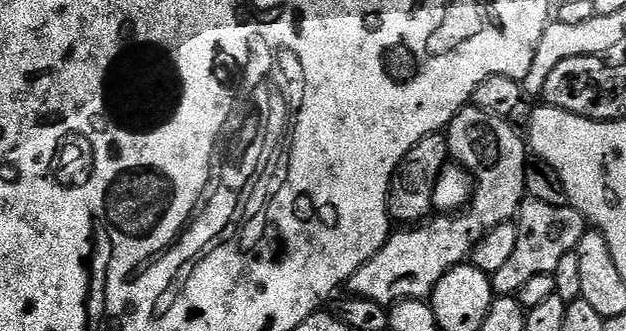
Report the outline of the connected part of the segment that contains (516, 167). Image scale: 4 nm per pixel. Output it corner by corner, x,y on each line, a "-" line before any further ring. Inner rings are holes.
473,105
462,108
444,134
453,162
465,168
473,180
473,196
465,209
453,214
439,214
421,225
398,229
348,284
351,296
383,305
405,299
429,300
436,285
453,267
461,267
474,254
474,247
487,233
517,216
522,200
527,198
524,169
528,147
514,132
513,122
492,117

